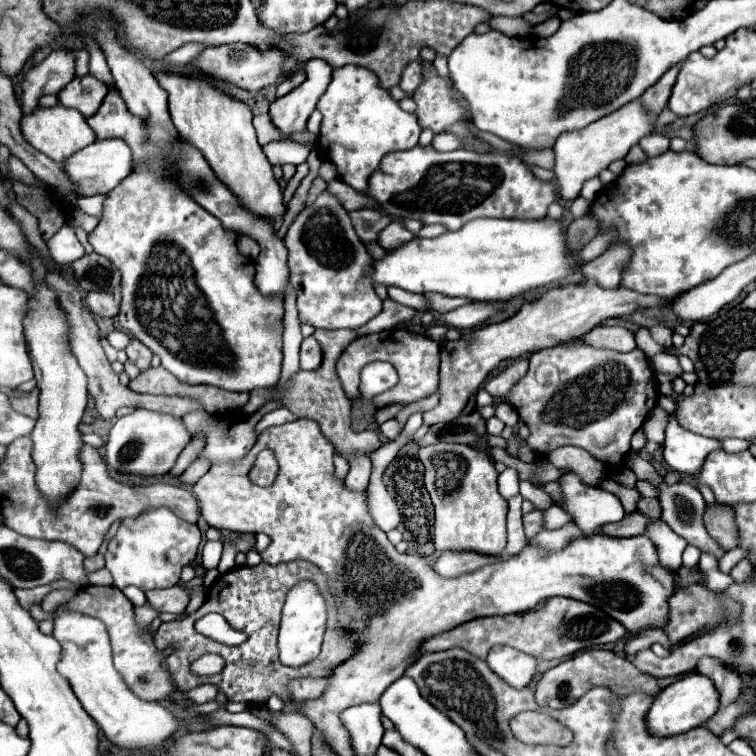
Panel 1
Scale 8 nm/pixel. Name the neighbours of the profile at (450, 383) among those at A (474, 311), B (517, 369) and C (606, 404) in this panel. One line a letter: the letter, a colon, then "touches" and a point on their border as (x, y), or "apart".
A: touches (476, 326)
B: touches (518, 359)
C: touches (553, 346)

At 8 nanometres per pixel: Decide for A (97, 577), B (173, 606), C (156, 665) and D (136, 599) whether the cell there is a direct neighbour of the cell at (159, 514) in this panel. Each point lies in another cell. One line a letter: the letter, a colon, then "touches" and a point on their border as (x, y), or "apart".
A: touches (110, 573)
B: touches (162, 588)
C: touches (117, 587)
D: touches (135, 586)

